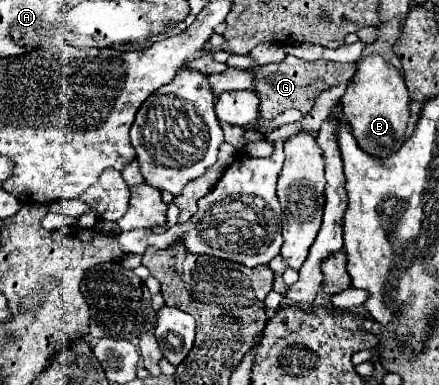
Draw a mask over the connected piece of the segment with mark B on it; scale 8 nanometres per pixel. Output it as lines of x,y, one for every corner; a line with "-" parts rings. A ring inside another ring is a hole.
370,55
360,61
358,71
346,89
346,95
340,101
344,107
344,119
350,125
360,149
372,157
386,159
402,147
410,119
410,95
402,73
394,69
384,57

